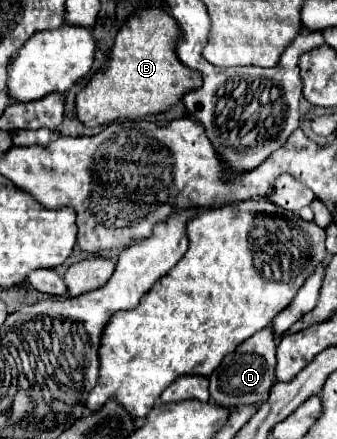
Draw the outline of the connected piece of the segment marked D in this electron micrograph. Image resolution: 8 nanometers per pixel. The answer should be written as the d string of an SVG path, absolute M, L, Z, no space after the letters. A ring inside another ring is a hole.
M265 326L265 330L259 330L251 338L247 338L233 354L229 354L221 366L209 376L211 382L211 398L219 406L229 406L235 408L239 404L261 404L269 396L271 386L277 382L275 378L275 336L273 336L273 326Z

